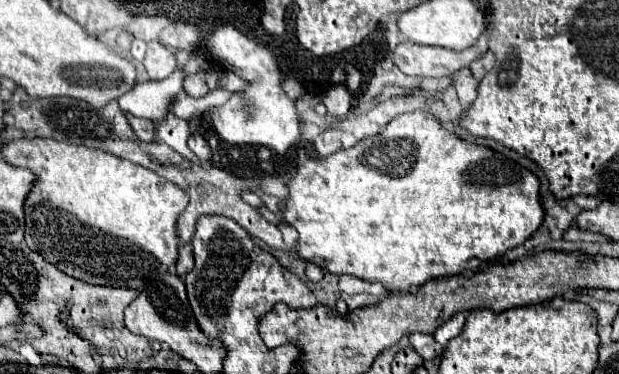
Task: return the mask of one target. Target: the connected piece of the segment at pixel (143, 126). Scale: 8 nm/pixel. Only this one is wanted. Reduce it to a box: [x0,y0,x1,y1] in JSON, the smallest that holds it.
[124,113,154,141]

